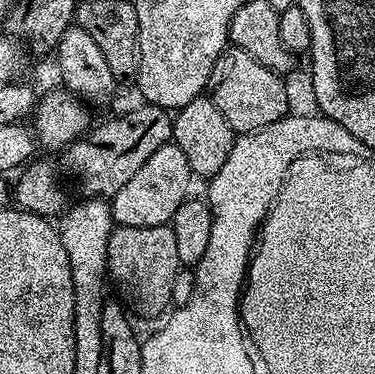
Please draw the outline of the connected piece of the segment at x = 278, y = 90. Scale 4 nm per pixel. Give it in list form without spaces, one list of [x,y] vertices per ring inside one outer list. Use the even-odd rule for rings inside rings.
[[[231,46],[219,55],[213,66],[209,95],[234,132],[255,132],[288,115],[287,88],[283,79],[280,73],[257,62],[257,58],[249,58],[249,54]]]

